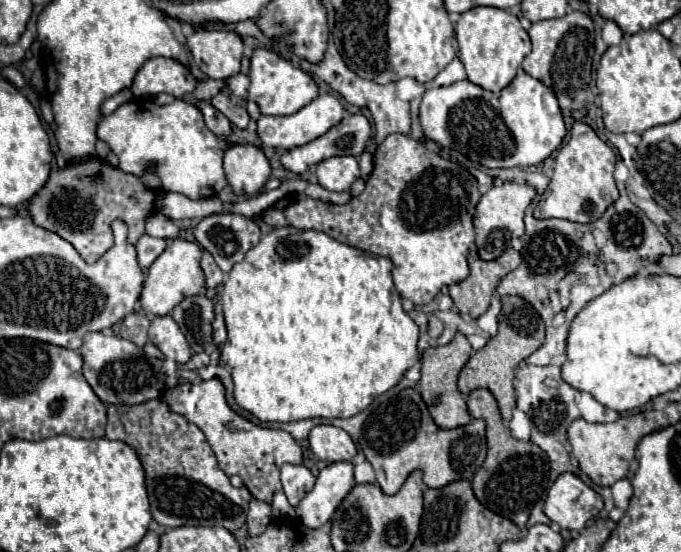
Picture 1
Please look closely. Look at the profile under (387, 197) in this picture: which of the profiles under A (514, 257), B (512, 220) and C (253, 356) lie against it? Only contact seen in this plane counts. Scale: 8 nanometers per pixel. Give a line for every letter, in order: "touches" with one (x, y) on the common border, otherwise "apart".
A: touches (469, 270)
B: touches (477, 203)
C: touches (352, 247)

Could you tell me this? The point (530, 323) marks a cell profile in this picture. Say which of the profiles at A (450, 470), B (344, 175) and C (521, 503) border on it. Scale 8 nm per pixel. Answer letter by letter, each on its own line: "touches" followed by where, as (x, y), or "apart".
A: apart
B: apart
C: touches (494, 399)

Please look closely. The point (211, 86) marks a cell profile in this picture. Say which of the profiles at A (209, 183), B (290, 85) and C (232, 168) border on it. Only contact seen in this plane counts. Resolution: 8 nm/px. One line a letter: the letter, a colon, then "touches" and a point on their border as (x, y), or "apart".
A: touches (187, 102)
B: apart
C: apart

